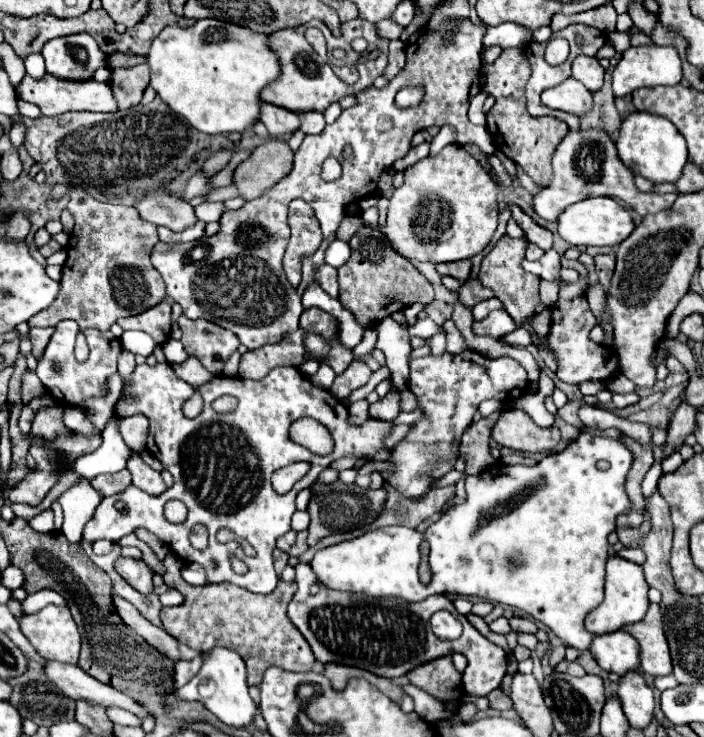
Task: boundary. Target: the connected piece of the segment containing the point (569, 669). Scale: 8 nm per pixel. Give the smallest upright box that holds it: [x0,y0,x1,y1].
[556,660,584,676]

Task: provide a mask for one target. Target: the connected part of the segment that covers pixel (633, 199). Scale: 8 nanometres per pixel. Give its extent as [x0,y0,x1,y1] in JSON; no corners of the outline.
[534,130,676,220]

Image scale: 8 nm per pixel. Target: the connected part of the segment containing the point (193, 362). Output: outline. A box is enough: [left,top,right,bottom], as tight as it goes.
[172,356,212,388]

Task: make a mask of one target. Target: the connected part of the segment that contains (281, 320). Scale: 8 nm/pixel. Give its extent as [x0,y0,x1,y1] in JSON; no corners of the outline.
[152,18,496,350]

